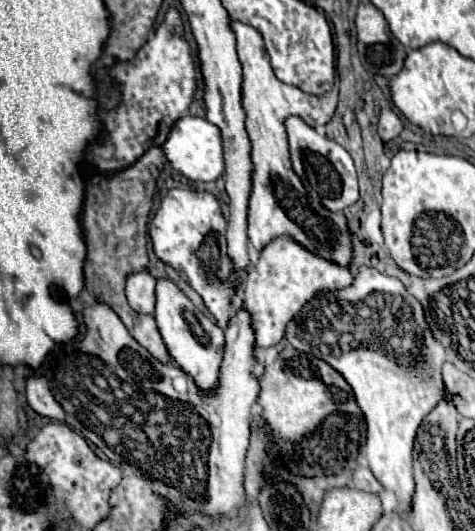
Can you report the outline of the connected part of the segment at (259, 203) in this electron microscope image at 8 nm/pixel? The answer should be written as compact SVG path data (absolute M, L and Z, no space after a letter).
M231 22L231 28L237 36L237 54L243 64L243 108L247 114L247 132L253 144L253 192L249 200L249 240L257 252L261 252L271 240L279 236L291 236L297 244L339 264L349 268L353 260L353 244L351 232L347 228L347 218L341 212L327 212L321 204L307 196L303 182L291 168L289 142L285 132L285 120L289 116L299 116L311 128L325 126L331 122L337 108L337 88L323 96L305 94L303 90L283 84L269 64L269 54L265 50L261 34L243 24Z

